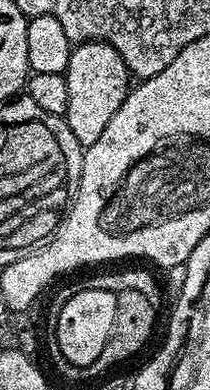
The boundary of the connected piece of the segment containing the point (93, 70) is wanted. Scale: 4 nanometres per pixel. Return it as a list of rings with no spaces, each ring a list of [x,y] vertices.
[[[88,40],[85,44],[71,47],[64,75],[68,82],[68,110],[64,117],[66,125],[72,134],[76,134],[76,142],[83,146],[96,142],[96,138],[104,134],[104,126],[112,122],[112,114],[120,110],[124,98],[131,90],[130,67],[111,44],[102,40]]]

